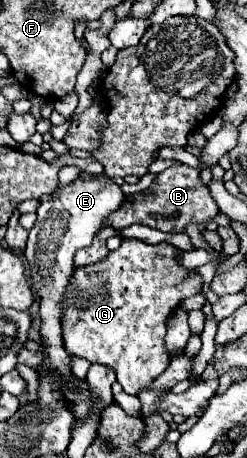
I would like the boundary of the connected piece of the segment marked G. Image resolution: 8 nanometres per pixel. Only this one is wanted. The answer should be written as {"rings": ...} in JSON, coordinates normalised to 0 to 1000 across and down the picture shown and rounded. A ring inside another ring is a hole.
{"rings":[[[498,520],[490,524],[490,537],[457,550],[441,550],[417,568],[385,572],[385,576],[360,576],[360,581],[336,581],[336,585],[304,585],[296,598],[287,598],[287,611],[279,611],[279,624],[271,624],[271,638],[263,638],[263,655],[247,659],[247,734],[255,734],[255,755],[279,773],[296,777],[328,777],[328,782],[352,782],[360,790],[401,790],[401,795],[425,795],[441,803],[457,803],[474,812],[474,834],[498,843],[498,852],[514,860],[563,860],[563,847],[595,847],[595,838],[611,838],[611,830],[628,830],[628,821],[644,821],[676,795],[692,790],[676,764],[668,764],[668,725],[676,725],[676,694],[684,686],[765,646],[814,638],[822,629],[822,603],[798,594],[798,585],[765,590],[749,585],[733,572],[725,572],[725,550],[733,541],[684,533],[684,528],[644,528],[644,533],[603,533],[603,528],[579,528],[579,524],[547,524],[547,520]]]}

